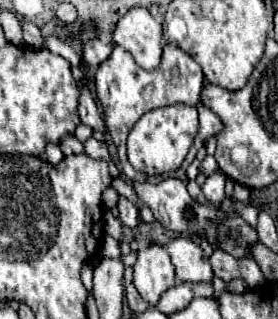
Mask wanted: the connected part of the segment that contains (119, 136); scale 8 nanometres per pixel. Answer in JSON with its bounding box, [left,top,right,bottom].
[94,44,222,184]

